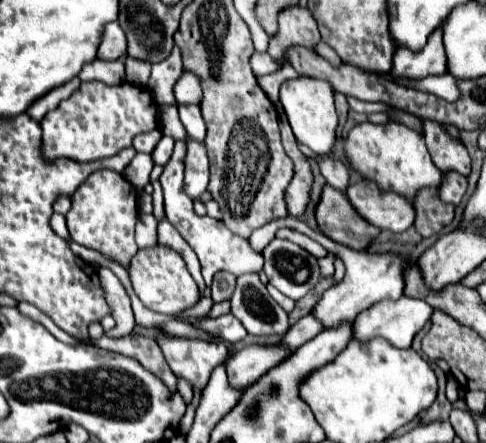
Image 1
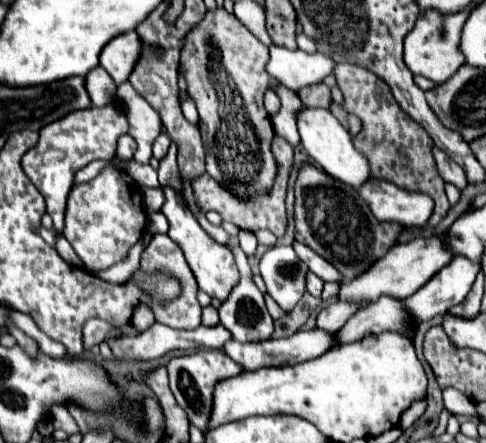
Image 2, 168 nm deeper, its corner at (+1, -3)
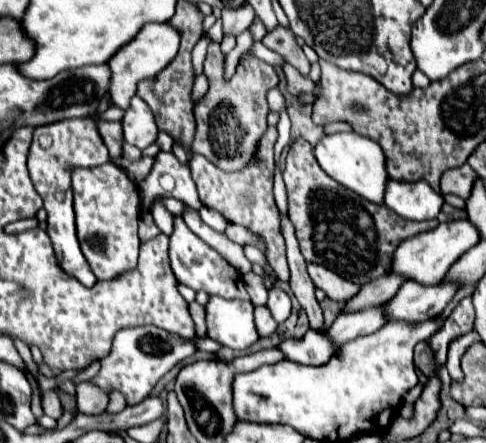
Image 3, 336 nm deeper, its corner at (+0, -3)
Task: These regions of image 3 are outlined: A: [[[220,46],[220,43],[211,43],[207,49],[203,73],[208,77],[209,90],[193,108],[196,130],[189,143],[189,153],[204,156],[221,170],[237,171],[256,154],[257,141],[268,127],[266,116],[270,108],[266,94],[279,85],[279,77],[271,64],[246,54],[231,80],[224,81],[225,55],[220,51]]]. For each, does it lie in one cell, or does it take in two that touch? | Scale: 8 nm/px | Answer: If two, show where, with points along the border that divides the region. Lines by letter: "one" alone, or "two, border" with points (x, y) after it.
A: one

